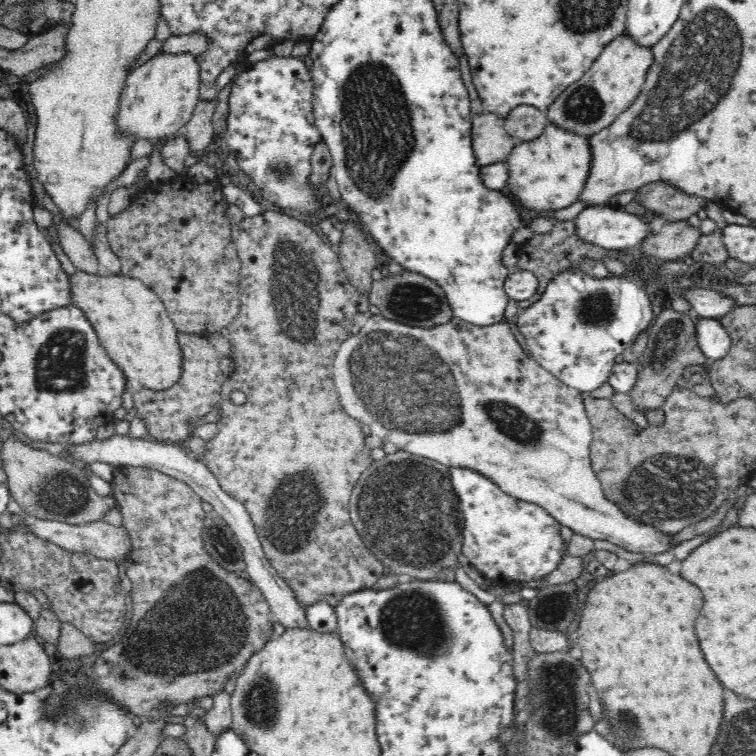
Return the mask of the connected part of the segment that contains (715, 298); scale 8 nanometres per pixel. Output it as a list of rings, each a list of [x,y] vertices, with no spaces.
[[[704,288],[685,289],[682,292],[684,294],[681,297],[692,306],[700,317],[717,320],[720,315],[730,310],[730,307],[736,305],[733,298],[726,298],[716,291],[712,292]]]

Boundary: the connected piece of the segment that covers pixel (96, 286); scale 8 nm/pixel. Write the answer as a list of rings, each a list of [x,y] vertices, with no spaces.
[[[79,270],[70,275],[70,285],[74,293],[73,304],[84,311],[107,355],[128,380],[138,380],[144,389],[156,391],[168,390],[180,381],[184,355],[178,343],[179,330],[162,299],[149,286],[136,278],[124,277],[121,274],[103,272],[98,276],[92,276]]]

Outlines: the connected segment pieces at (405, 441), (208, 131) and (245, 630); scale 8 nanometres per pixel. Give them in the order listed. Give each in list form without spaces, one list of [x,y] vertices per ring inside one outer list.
[[[372,315],[358,330],[358,334],[351,334],[338,349],[338,356],[334,362],[333,382],[339,402],[347,415],[371,427],[371,433],[378,438],[391,442],[399,450],[409,452],[436,462],[444,466],[472,467],[480,473],[488,475],[494,483],[503,491],[519,500],[526,500],[545,508],[562,526],[570,528],[574,533],[582,534],[591,539],[608,540],[616,546],[622,546],[628,552],[634,554],[666,554],[672,548],[678,546],[678,540],[674,533],[662,531],[657,525],[640,521],[622,510],[618,503],[611,502],[605,497],[598,475],[591,467],[589,448],[592,442],[592,428],[586,415],[582,393],[569,388],[558,381],[550,371],[524,353],[522,347],[514,337],[507,322],[494,323],[488,326],[476,326],[463,321],[458,317],[452,317],[447,323],[434,325],[433,327],[408,326],[406,323],[387,319],[382,315]]]
[[[218,97],[212,101],[199,100],[193,108],[191,117],[183,124],[181,134],[188,143],[191,154],[203,155],[213,146],[212,116],[218,105]]]
[[[141,466],[116,467],[113,478],[111,482],[111,494],[115,499],[117,507],[122,512],[123,526],[131,540],[131,550],[126,562],[127,571],[124,573],[133,583],[130,594],[133,602],[134,618],[132,618],[132,622],[129,622],[128,632],[125,632],[123,636],[124,654],[138,668],[128,668],[128,666],[124,668],[122,664],[118,664],[118,652],[120,652],[120,646],[122,644],[116,643],[116,646],[108,648],[108,650],[102,652],[94,660],[94,670],[96,670],[94,677],[98,679],[98,683],[106,691],[110,691],[110,694],[114,695],[114,699],[118,703],[122,703],[126,709],[134,711],[134,714],[138,716],[145,715],[150,710],[154,710],[160,703],[174,703],[174,706],[178,706],[178,704],[188,704],[189,702],[194,702],[194,700],[200,701],[200,698],[206,695],[214,696],[216,692],[224,689],[226,682],[232,676],[238,676],[241,668],[246,664],[247,658],[252,656],[254,652],[258,652],[270,638],[274,619],[270,614],[268,603],[259,591],[259,588],[252,581],[244,580],[237,577],[235,573],[224,570],[204,550],[201,532],[203,531],[205,519],[208,515],[201,506],[203,503],[202,498],[190,488],[190,485],[182,482],[180,479],[175,479],[170,475],[164,474],[162,471]]]

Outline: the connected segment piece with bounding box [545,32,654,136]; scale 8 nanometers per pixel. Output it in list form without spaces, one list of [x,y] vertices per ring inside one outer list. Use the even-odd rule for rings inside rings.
[[[620,34],[605,46],[593,65],[545,111],[548,120],[566,129],[592,136],[607,127],[622,111],[626,110],[642,92],[646,74],[654,62],[652,47],[638,43],[630,34]]]

